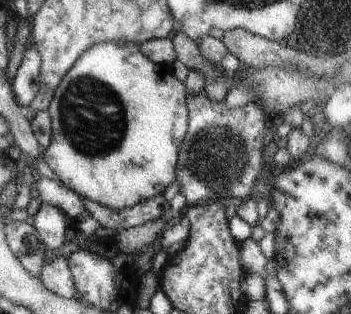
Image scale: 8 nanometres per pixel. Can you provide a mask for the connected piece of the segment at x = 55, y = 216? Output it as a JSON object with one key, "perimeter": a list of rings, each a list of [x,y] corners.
{"perimeter":[[[42,202],[33,215],[32,226],[48,251],[60,247],[64,242],[64,230],[70,230],[68,218],[61,209],[56,205]]]}

